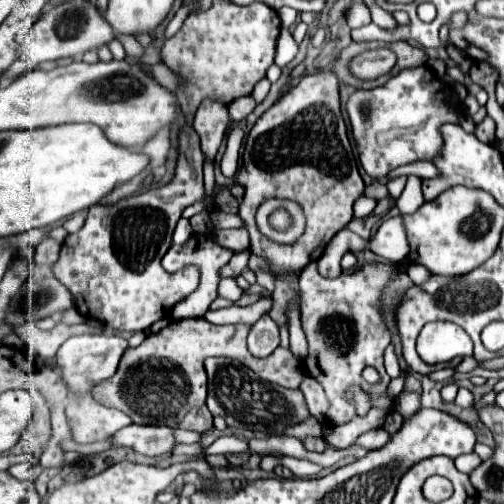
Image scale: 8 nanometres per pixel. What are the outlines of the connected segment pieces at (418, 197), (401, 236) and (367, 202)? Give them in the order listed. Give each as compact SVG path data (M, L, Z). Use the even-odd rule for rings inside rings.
M409 176L403 194L395 202L399 212L401 214L413 214L417 210L417 206L423 206L423 202L425 200L423 200L423 192L421 192L421 180L417 176Z
M395 216L395 218L389 218L381 224L381 228L377 230L375 238L371 238L369 242L369 248L391 260L391 262L401 262L405 256L407 256L407 232L403 228L403 218L401 216Z
M361 196L361 198L355 202L355 218L365 218L365 216L369 216L369 214L373 212L375 204L377 204L377 202L375 202L373 198Z

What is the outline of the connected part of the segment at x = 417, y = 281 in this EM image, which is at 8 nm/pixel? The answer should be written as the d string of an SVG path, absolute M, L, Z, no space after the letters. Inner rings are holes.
M411 263L407 268L407 274L415 285L421 285L430 275L426 267L421 264Z

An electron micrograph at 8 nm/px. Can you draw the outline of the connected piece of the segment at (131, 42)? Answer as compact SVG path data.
M117 36L117 40L121 40L121 44L125 46L125 52L133 58L141 58L145 54L145 48L133 38L133 36Z

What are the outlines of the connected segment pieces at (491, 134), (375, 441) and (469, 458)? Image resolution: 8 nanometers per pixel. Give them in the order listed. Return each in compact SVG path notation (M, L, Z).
M487 116L479 126L477 126L477 132L475 136L481 140L481 142L487 142L487 144L493 144L495 142L495 122Z
M377 428L377 430L361 434L351 446L363 446L367 450L377 450L377 448L383 448L387 440L389 440L389 432L385 432L383 428Z
M469 452L469 454L463 454L463 456L455 458L455 466L465 474L471 474L473 468L479 466L479 464L481 464L481 460L479 460L479 456L475 452Z

